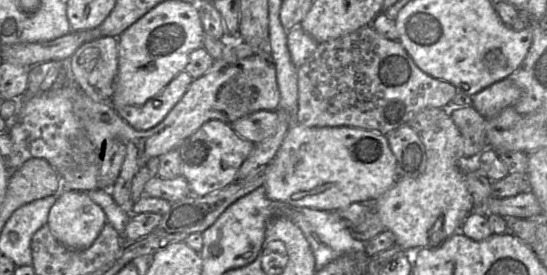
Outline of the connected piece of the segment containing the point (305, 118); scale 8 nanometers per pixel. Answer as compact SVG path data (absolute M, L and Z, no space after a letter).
M367 25L340 38L323 42L298 68L297 122L306 127L356 127L387 135L407 124L420 110L428 107L449 108L458 89L451 83L423 72L399 41L380 35Z

